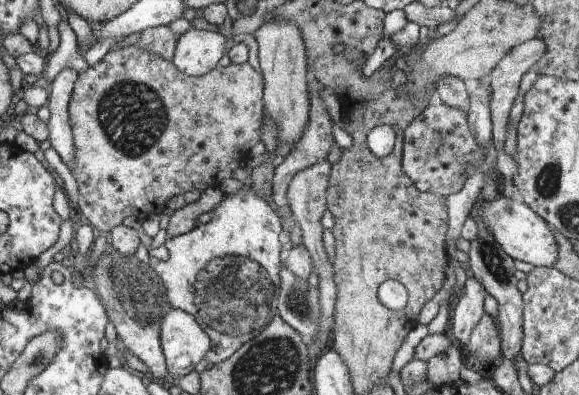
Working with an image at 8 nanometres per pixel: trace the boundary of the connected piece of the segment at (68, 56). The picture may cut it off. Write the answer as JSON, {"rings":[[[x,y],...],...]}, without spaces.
{"rings":[[[65,19],[58,24],[60,44],[46,64],[46,70],[41,76],[41,83],[48,85],[61,76],[62,69],[73,69],[77,73],[89,68],[85,57],[80,53],[80,46],[73,28]]]}

